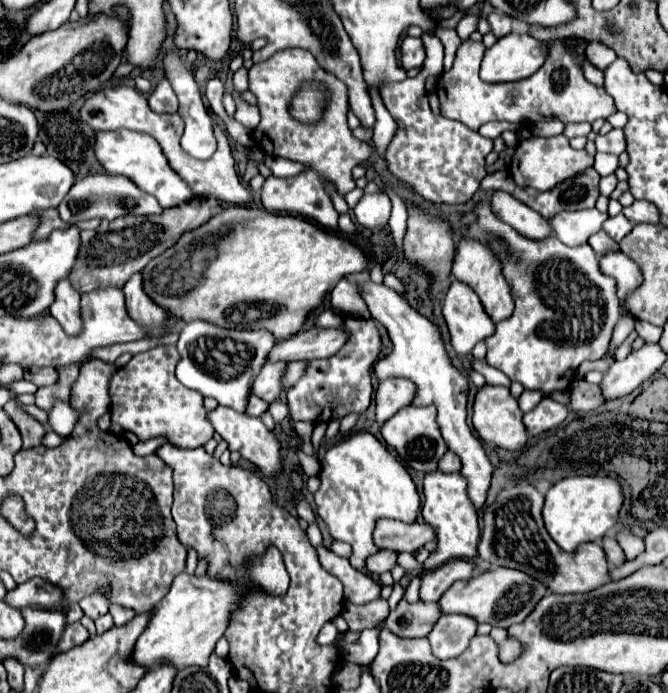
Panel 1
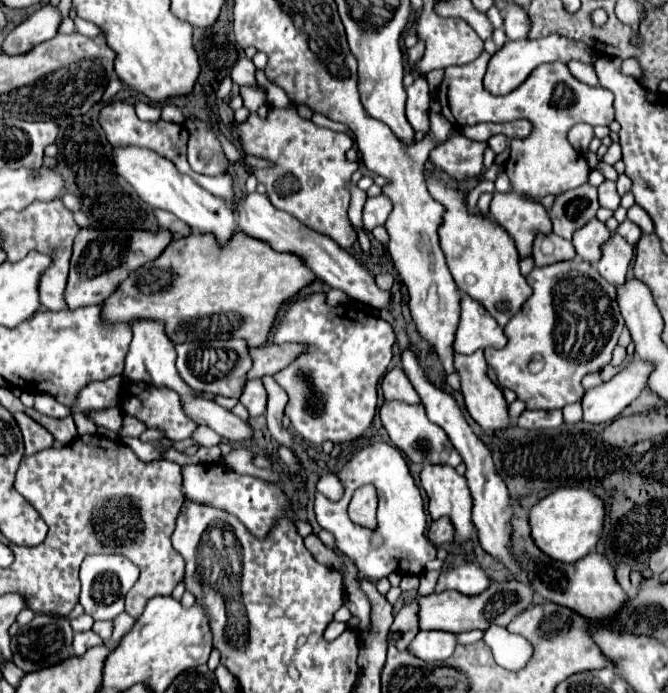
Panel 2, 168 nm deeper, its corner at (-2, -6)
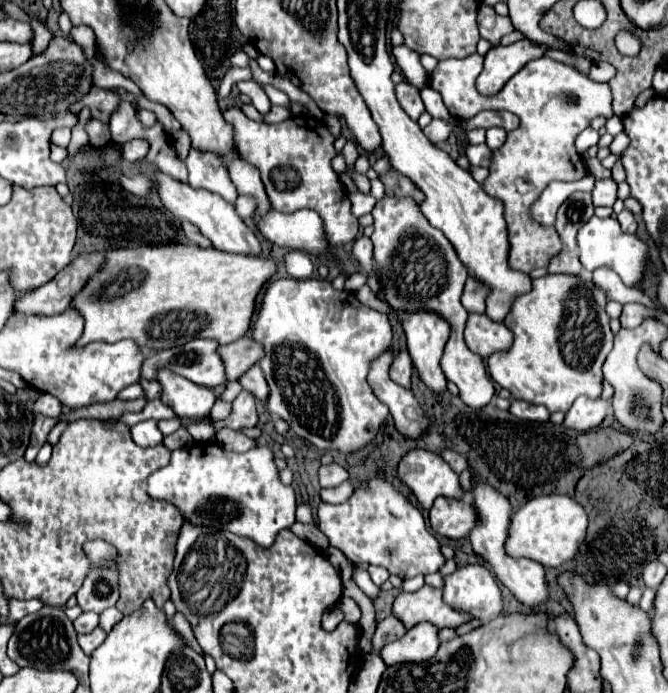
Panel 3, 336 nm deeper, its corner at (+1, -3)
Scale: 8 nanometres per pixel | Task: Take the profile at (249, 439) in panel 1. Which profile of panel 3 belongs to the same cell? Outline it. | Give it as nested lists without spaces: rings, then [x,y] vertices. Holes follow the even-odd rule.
[[[159,373],[159,383],[163,385],[161,401],[173,409],[177,417],[207,417],[215,399],[209,387],[191,383],[185,377],[173,377],[173,373]]]

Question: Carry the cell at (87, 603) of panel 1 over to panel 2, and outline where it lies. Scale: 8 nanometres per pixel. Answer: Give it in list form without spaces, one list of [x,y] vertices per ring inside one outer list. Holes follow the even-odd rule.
[[[98,554],[86,556],[86,562],[80,566],[80,604],[84,612],[90,614],[94,620],[114,620],[118,614],[124,612],[124,596],[138,580],[138,568],[120,554]]]

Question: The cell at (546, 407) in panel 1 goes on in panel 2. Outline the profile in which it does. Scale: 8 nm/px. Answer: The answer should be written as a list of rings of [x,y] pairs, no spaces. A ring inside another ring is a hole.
[[[526,410],[518,418],[518,426],[524,430],[542,430],[558,428],[564,422],[562,410]]]

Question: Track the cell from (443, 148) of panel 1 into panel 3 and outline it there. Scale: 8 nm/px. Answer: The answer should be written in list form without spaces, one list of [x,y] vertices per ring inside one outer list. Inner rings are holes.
[[[401,81],[399,85],[395,85],[395,93],[397,93],[397,99],[403,107],[403,111],[411,117],[411,119],[419,119],[419,115],[425,111],[425,105],[421,101],[421,95],[419,95],[419,89],[407,81]]]

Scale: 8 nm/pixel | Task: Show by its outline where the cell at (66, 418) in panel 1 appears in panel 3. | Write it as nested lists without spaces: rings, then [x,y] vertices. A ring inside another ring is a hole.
[[[149,419],[149,421],[143,421],[143,423],[137,423],[131,431],[133,435],[133,441],[141,447],[153,447],[153,445],[159,445],[163,441],[163,435],[157,427],[157,421]]]

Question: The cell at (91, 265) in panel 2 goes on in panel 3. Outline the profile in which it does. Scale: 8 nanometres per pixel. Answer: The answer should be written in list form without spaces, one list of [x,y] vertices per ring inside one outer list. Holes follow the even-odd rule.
[[[95,251],[89,255],[77,257],[71,265],[59,271],[53,281],[21,295],[13,305],[15,313],[23,313],[23,315],[63,313],[69,307],[71,295],[75,295],[83,287],[83,283],[87,283],[91,273],[95,273],[99,263],[103,263],[103,253],[105,251]]]

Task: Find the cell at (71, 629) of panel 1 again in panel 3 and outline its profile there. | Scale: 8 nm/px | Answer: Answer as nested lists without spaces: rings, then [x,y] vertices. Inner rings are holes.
[[[97,627],[87,635],[79,635],[79,645],[87,655],[91,655],[105,641],[105,637],[107,637],[107,633],[101,627]]]

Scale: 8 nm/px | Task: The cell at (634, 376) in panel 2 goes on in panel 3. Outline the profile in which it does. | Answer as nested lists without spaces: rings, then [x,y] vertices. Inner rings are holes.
[[[579,397],[579,399],[573,403],[573,407],[565,413],[563,425],[565,425],[567,429],[579,431],[579,433],[587,433],[587,431],[595,429],[595,427],[603,421],[609,405],[611,405],[611,403],[609,403],[609,401],[603,401],[601,397],[599,397],[599,399]]]

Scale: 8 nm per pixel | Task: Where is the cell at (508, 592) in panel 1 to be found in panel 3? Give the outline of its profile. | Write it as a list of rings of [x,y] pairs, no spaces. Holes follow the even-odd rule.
[[[423,585],[415,593],[405,593],[401,591],[391,607],[391,613],[407,627],[411,629],[413,625],[427,621],[433,623],[435,627],[457,627],[471,617],[465,613],[455,613],[443,599],[441,599],[441,589],[435,589],[431,585]]]

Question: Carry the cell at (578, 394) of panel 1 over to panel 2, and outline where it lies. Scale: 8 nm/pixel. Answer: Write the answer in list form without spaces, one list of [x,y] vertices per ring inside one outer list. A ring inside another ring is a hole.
[[[582,402],[568,404],[562,412],[564,412],[564,422],[568,422],[568,424],[580,422],[580,420],[582,420]]]

